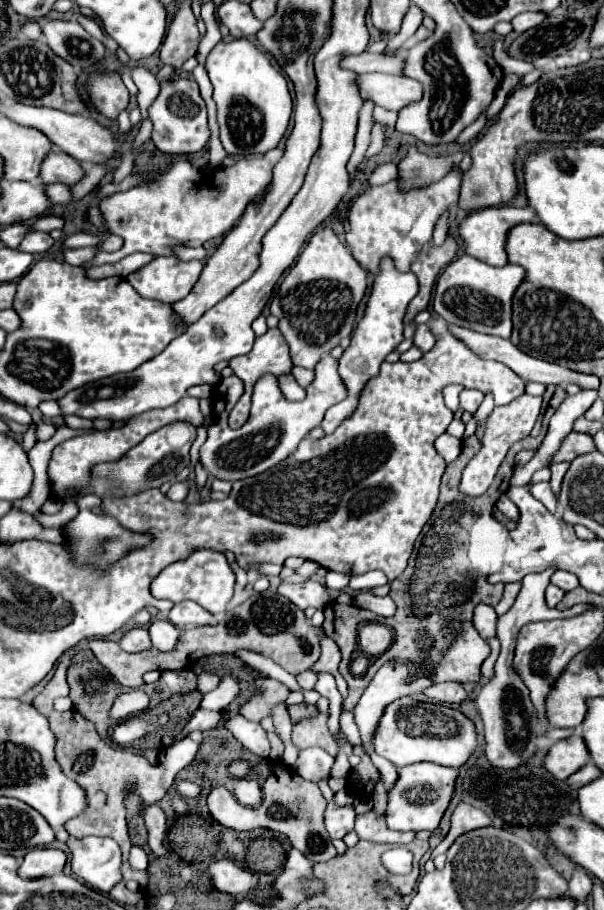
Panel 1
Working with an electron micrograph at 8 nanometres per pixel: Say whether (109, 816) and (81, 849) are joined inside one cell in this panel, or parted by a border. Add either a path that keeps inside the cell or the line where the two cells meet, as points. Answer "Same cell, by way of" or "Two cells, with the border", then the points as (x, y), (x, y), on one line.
Two cells, with the border (71, 837), (78, 839), (86, 838), (87, 836), (113, 838), (122, 850), (124, 860), (122, 875), (124, 881)

